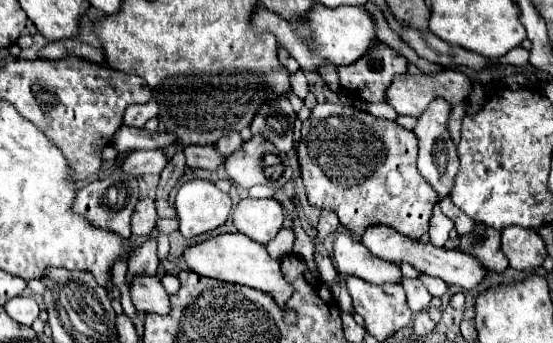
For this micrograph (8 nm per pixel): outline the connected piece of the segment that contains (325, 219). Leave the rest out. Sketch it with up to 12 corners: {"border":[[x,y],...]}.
{"border":[[322,209],[318,223],[318,239],[338,231],[334,211]]}

